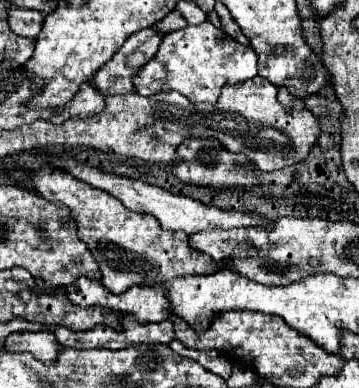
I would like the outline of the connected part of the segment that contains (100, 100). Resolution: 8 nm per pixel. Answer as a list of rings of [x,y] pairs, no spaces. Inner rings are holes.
[[[86,83],[84,89],[80,89],[74,99],[70,101],[70,111],[66,115],[52,115],[54,123],[62,123],[62,119],[68,117],[78,117],[78,115],[94,115],[94,111],[102,111],[104,107],[104,97],[98,95],[98,91],[92,89],[92,83]]]

